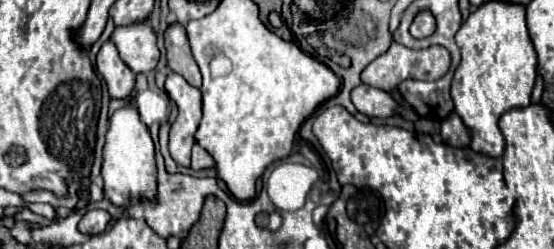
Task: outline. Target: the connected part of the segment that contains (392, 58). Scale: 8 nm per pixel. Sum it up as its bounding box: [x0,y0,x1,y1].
[361,43,451,93]

